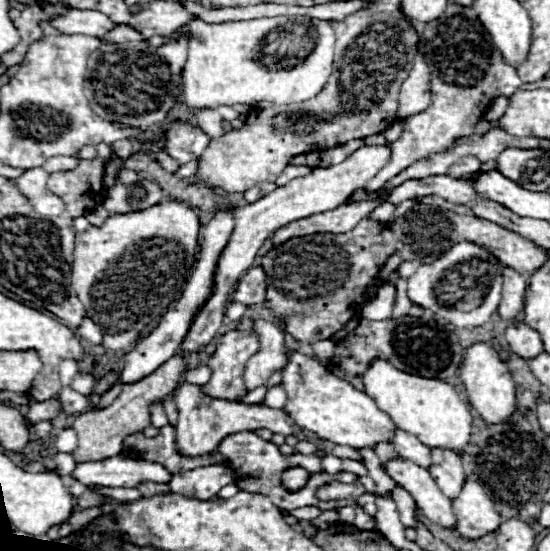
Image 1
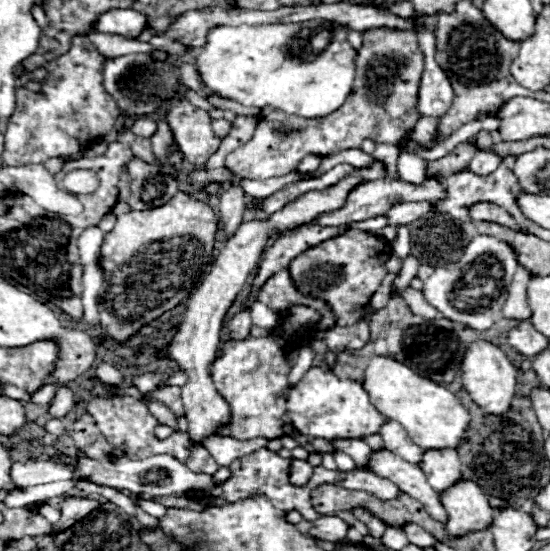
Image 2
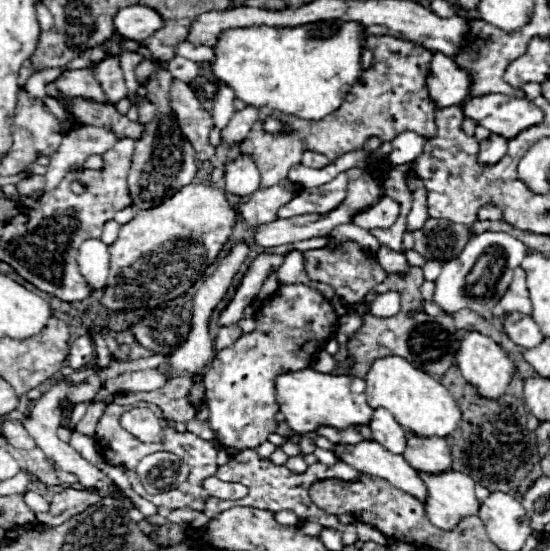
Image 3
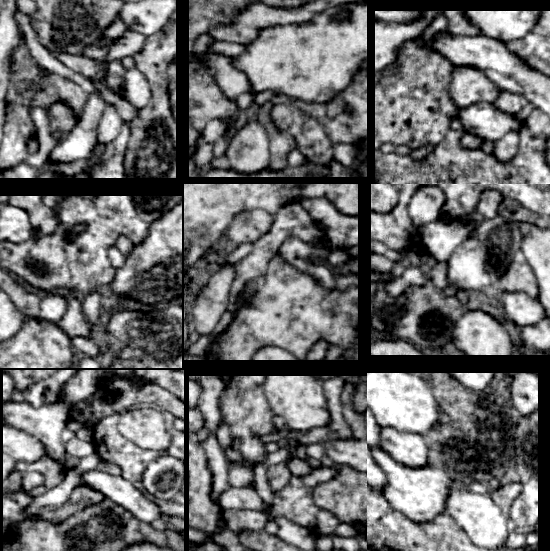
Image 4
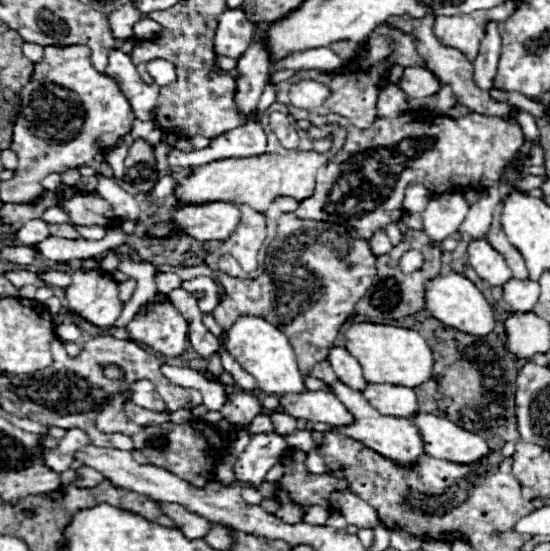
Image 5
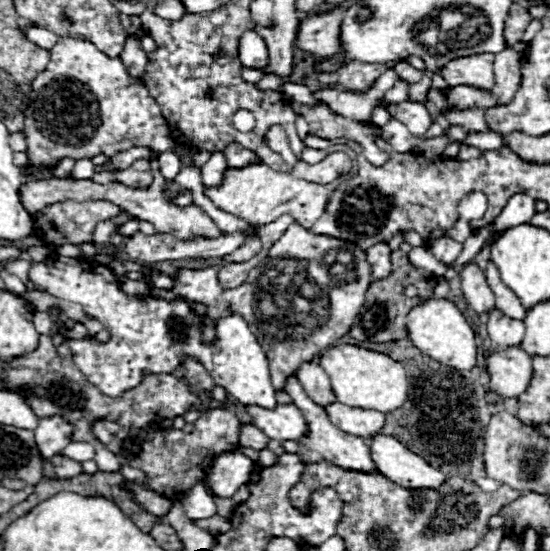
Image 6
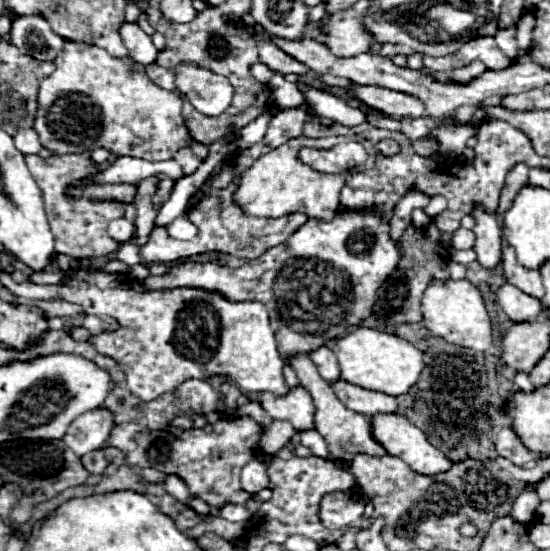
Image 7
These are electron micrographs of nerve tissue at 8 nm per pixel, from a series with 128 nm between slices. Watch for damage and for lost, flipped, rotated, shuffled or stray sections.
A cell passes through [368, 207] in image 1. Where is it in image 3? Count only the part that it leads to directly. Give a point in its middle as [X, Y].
[260, 270]

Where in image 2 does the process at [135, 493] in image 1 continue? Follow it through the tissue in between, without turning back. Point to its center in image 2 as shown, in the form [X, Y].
[156, 510]

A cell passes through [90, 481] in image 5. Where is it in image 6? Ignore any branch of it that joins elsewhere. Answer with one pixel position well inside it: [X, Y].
[65, 468]

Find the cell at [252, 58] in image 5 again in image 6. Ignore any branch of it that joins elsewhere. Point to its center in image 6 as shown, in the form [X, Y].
[274, 15]

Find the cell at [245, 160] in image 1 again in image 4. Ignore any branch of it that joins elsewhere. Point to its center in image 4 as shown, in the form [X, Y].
[411, 106]

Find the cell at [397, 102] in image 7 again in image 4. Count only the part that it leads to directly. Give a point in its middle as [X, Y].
[486, 121]

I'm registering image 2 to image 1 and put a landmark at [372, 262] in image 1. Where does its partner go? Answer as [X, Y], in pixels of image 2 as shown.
[380, 268]

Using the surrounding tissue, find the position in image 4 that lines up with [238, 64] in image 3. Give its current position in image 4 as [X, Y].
[243, 56]

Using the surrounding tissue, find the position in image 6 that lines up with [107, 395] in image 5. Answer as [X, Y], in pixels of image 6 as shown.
[87, 396]

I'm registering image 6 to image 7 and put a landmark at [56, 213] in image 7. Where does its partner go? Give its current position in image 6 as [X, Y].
[43, 205]

